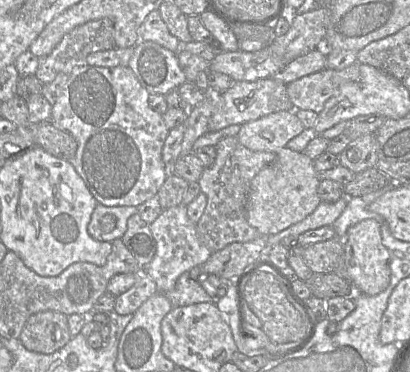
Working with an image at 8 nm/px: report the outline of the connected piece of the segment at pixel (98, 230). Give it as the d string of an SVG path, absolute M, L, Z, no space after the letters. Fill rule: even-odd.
M97 204L88 224L89 235L97 241L112 242L121 238L130 216L137 213L136 206L104 206Z

